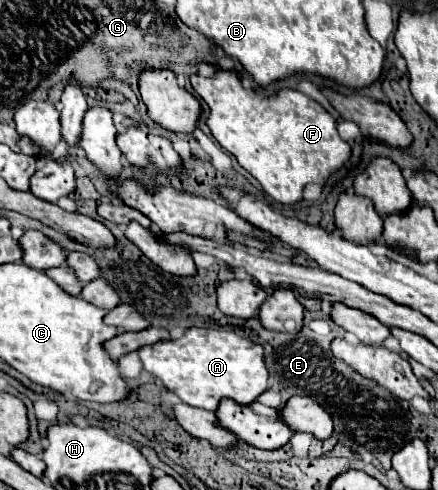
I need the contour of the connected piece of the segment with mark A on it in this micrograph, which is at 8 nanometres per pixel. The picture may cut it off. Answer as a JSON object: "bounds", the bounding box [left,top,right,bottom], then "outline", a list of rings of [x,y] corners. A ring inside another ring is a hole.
{"bounds":[137,328,269,412],"outline":[[[191,328],[185,330],[183,338],[163,340],[137,352],[147,372],[155,374],[185,404],[203,410],[215,412],[221,398],[231,398],[237,404],[251,404],[269,388],[263,348],[235,332]]]}

